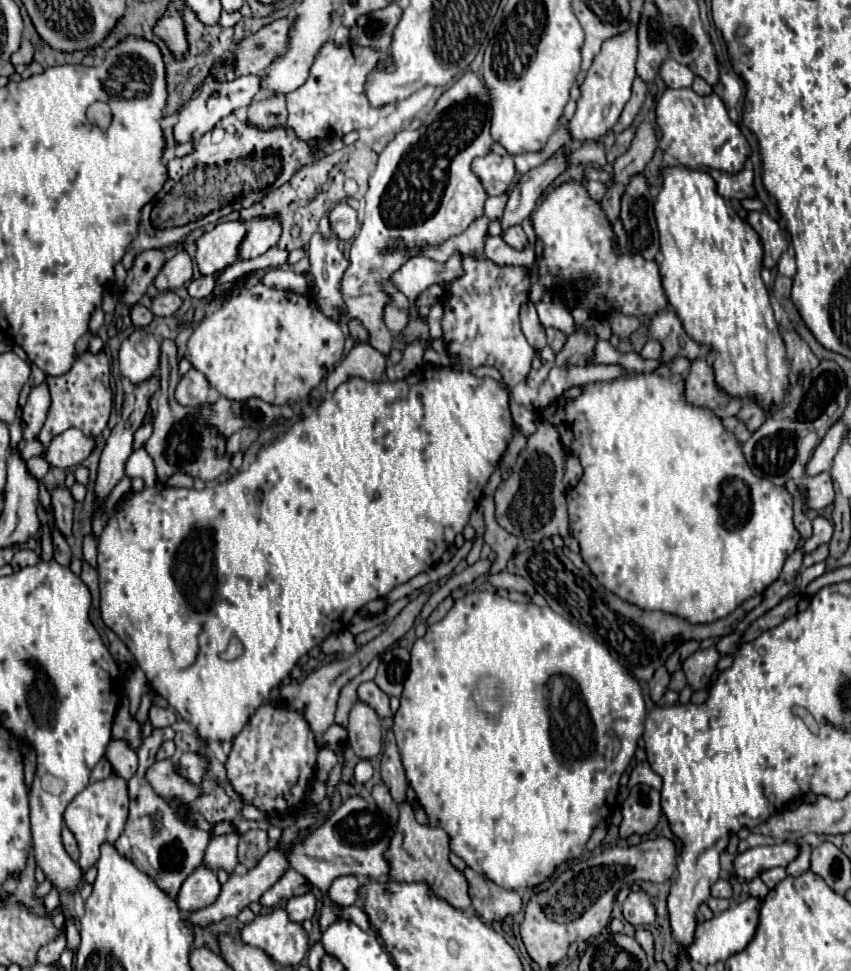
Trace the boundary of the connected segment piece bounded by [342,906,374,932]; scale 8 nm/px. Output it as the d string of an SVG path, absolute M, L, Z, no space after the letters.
M348 906L348 908L344 908L344 910L342 910L342 918L358 924L358 926L360 926L362 930L366 930L366 932L374 932L372 926L370 926L370 920L368 920L368 916L366 916L366 912L364 912L360 906Z

